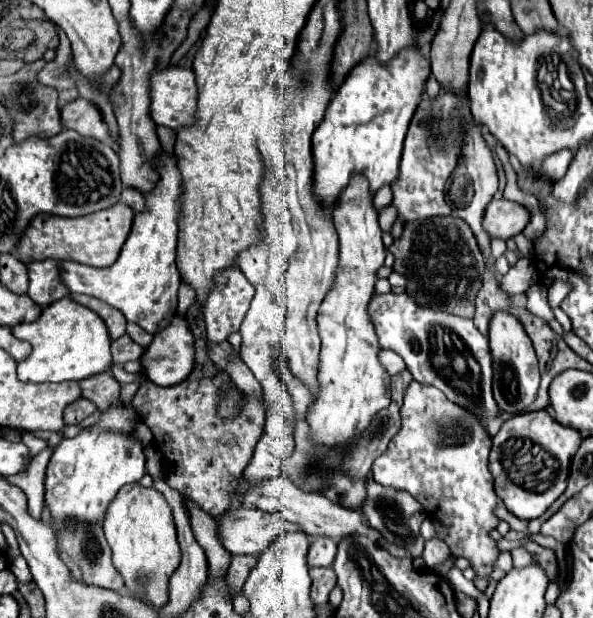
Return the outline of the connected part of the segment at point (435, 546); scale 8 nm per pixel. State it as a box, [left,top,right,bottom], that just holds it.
[423,539,449,568]

